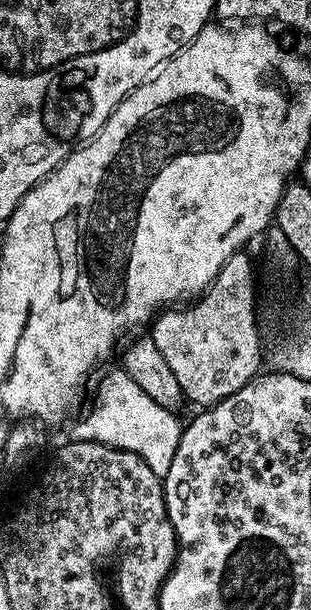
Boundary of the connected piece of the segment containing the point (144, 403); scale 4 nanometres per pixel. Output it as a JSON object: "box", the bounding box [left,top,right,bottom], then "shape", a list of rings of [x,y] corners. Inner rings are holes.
{"box":[72,369,183,477],"shape":[[[114,369],[102,377],[97,396],[93,399],[93,408],[74,425],[72,438],[139,453],[139,457],[151,465],[151,473],[163,477],[167,469],[171,469],[171,457],[175,457],[183,430],[182,420],[177,420],[177,417],[174,412],[159,405],[159,401],[147,397],[147,393],[143,393],[143,389],[139,389],[125,371]],[[133,411],[137,419],[133,419]]]}

